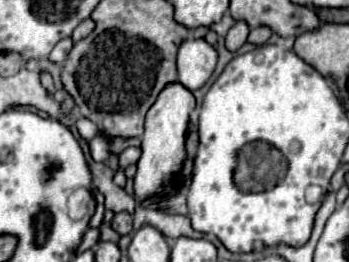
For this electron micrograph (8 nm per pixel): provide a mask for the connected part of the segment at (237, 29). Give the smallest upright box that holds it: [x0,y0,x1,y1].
[226,20,250,52]

